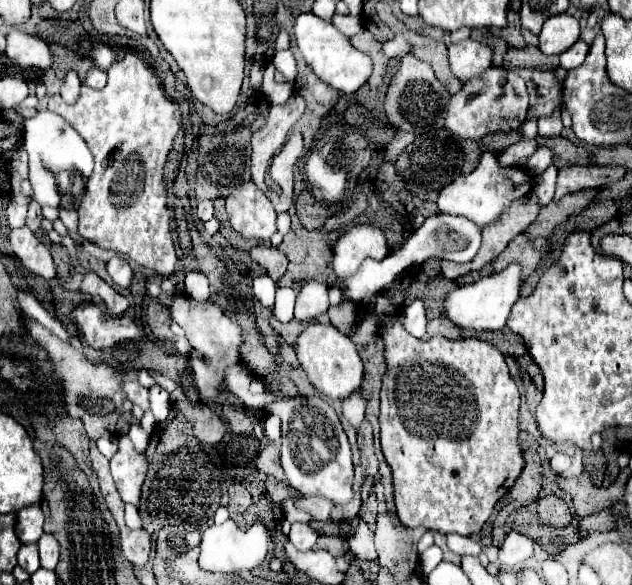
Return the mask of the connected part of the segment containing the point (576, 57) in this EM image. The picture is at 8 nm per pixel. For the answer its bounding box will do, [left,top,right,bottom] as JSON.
[560,40,590,70]

